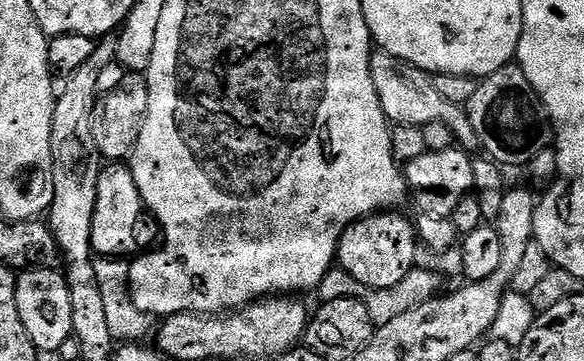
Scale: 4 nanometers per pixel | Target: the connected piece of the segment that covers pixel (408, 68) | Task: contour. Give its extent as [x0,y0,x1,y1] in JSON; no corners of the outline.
[372,49,478,153]

